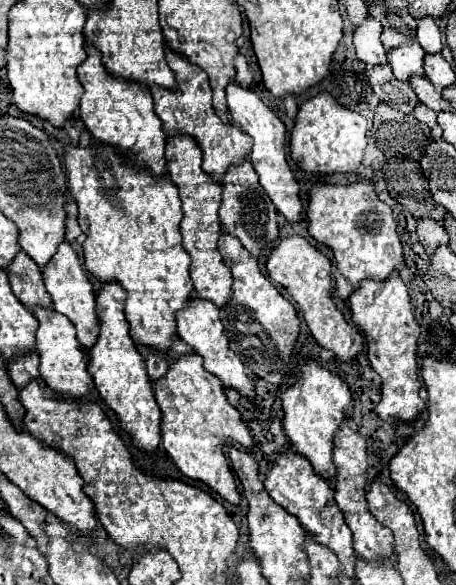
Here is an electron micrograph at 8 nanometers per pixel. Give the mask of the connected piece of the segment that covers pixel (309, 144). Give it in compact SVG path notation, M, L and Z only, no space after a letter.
M318 92L314 98L300 104L294 130L290 134L292 160L312 174L352 172L358 168L366 148L366 118L346 106L340 106L332 94Z

